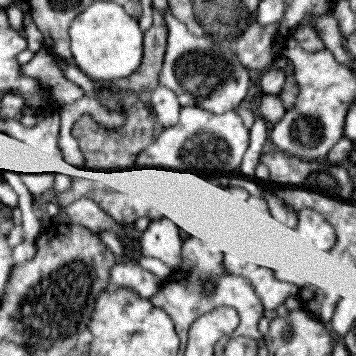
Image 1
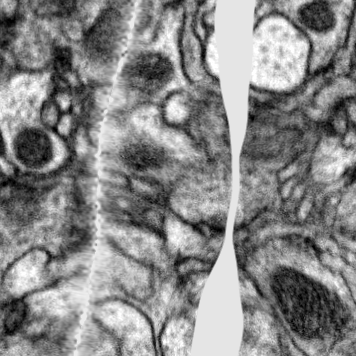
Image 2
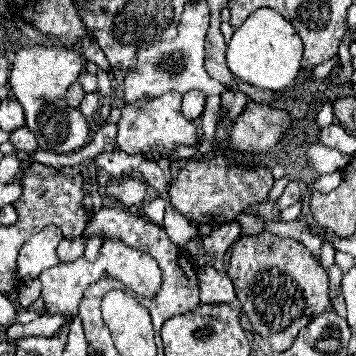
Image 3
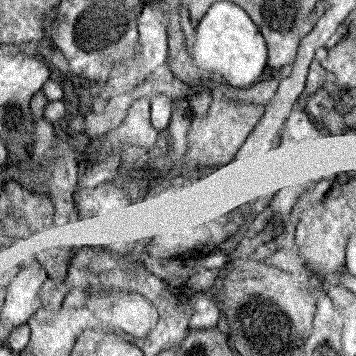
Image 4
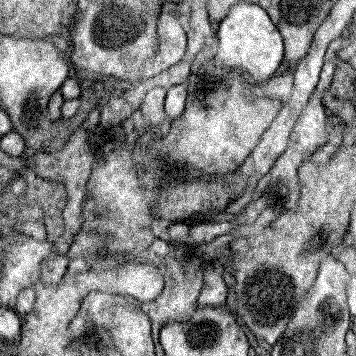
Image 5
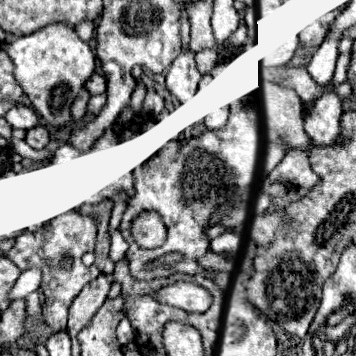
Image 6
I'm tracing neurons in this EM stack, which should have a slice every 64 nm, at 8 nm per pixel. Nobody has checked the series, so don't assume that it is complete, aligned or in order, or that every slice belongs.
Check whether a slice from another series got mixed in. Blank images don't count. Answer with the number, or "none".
none

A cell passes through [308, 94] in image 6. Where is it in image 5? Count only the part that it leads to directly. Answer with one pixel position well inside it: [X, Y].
[279, 87]

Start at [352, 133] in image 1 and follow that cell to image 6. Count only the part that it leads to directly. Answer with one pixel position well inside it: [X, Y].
[25, 118]

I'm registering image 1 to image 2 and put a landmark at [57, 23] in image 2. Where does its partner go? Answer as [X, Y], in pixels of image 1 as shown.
[285, 3]

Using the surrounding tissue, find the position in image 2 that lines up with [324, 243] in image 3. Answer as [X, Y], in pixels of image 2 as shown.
[332, 244]

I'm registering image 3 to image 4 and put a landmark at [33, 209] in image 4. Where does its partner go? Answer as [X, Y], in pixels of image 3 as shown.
[57, 187]

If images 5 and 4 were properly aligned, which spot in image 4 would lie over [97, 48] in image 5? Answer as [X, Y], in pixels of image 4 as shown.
[79, 51]

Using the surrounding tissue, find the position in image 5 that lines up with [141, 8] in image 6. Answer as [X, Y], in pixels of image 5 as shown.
[116, 20]

